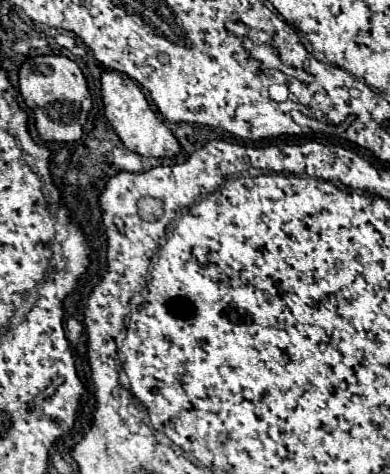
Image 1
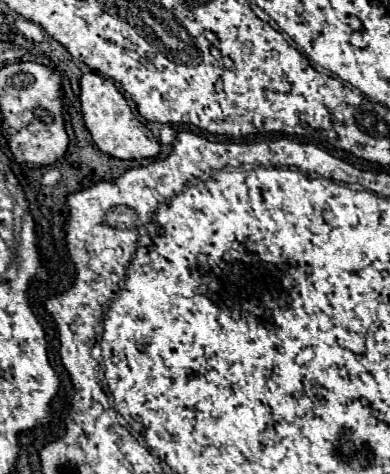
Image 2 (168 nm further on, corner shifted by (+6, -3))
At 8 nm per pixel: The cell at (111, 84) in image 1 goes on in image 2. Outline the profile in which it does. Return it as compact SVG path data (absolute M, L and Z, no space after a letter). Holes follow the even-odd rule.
M96 72L84 74L80 78L80 104L84 124L104 154L110 154L120 160L156 158L160 154L160 142L154 138L150 128L132 112L126 96L116 88L112 80Z

